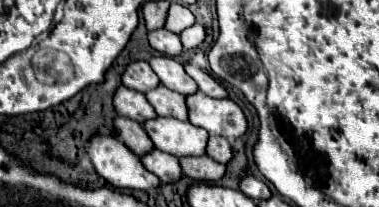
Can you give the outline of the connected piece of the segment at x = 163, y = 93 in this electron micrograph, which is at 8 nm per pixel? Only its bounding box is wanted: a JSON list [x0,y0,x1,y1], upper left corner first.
[145,86,187,120]

